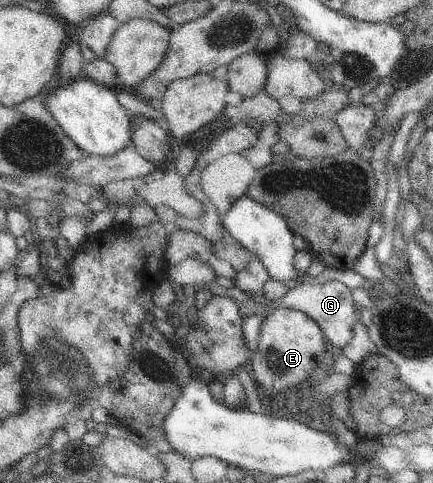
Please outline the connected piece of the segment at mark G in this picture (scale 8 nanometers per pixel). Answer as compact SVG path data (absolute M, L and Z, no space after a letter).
M327 281L322 284L303 282L290 288L282 298L271 302L273 310L285 307L304 312L307 316L313 318L326 336L330 348L335 352L339 352L353 340L353 324L358 321L358 315L355 313L351 289L344 283L338 281Z

